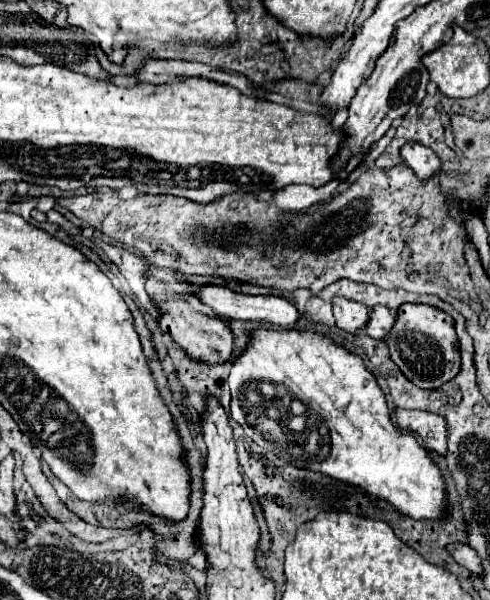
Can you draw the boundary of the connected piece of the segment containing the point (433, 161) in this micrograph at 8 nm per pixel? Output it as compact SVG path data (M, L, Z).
M406 143L402 147L402 159L404 163L416 173L416 177L420 177L422 181L428 181L428 177L432 177L434 173L440 171L440 159L434 157L434 151L430 147L424 147L420 143Z

